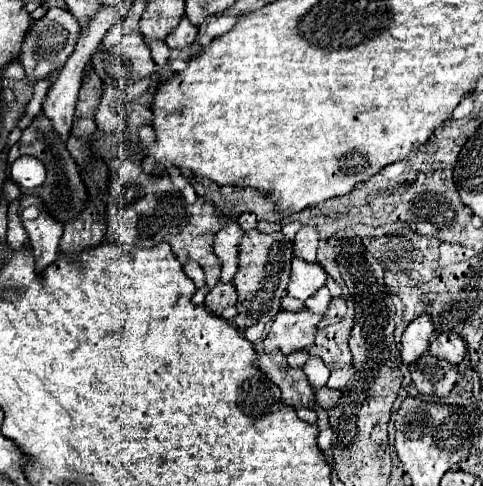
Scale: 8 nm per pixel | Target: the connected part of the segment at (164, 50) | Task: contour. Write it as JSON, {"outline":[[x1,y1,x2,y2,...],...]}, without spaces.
{"outline":[[150,42,148,44,150,50,152,50,152,58,158,66,166,66,168,64,168,58,170,58,170,48,164,44,164,42]]}

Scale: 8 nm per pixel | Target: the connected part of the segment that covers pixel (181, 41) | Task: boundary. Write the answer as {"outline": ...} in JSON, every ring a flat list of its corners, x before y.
{"outline":[[184,16,184,18,180,20,180,24,174,28,174,32,166,38,166,44,168,44,172,50,174,50,174,48,186,50,186,48,192,46,192,42,196,40,196,36,198,36,198,28,192,26,192,24,188,22,188,18]]}

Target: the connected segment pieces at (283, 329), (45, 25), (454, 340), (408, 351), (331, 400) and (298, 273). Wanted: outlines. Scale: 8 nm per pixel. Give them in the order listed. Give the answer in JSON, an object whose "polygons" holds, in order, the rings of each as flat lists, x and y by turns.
{"polygons":[[[308,310,278,312,270,334,264,338,264,352,270,354,274,350,280,350,284,356,288,356,296,350,308,348,316,336,316,324,320,318,322,316]],[[50,8,44,18,36,20,22,44,22,54,20,54,20,64,24,66,28,80,40,80,48,74,54,74,72,54,72,48,76,46,78,36,80,36,80,24,68,10]],[[440,334,432,344,430,352,452,364,460,364,466,356,466,342,456,334]],[[422,314,414,322,410,322,410,326,402,334,402,352,400,352,406,364,416,362,428,350,432,332,434,332,434,322,430,314]],[[326,386,316,392,316,402,318,402,324,410,334,408,336,402,338,402,338,398,340,398,340,392,338,392,338,390,332,390,332,388,326,388]],[[302,258,292,260,292,274,288,282,288,296,306,300,310,298,318,288,324,286,328,274,318,262,306,262]]]}

